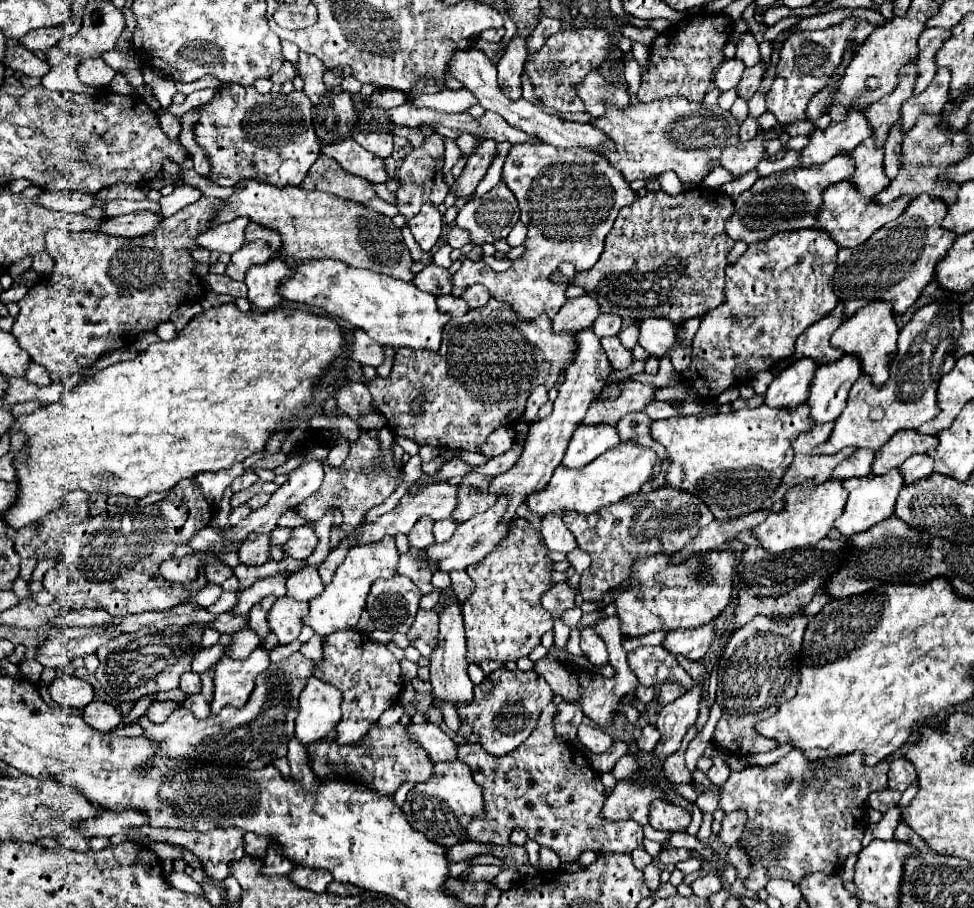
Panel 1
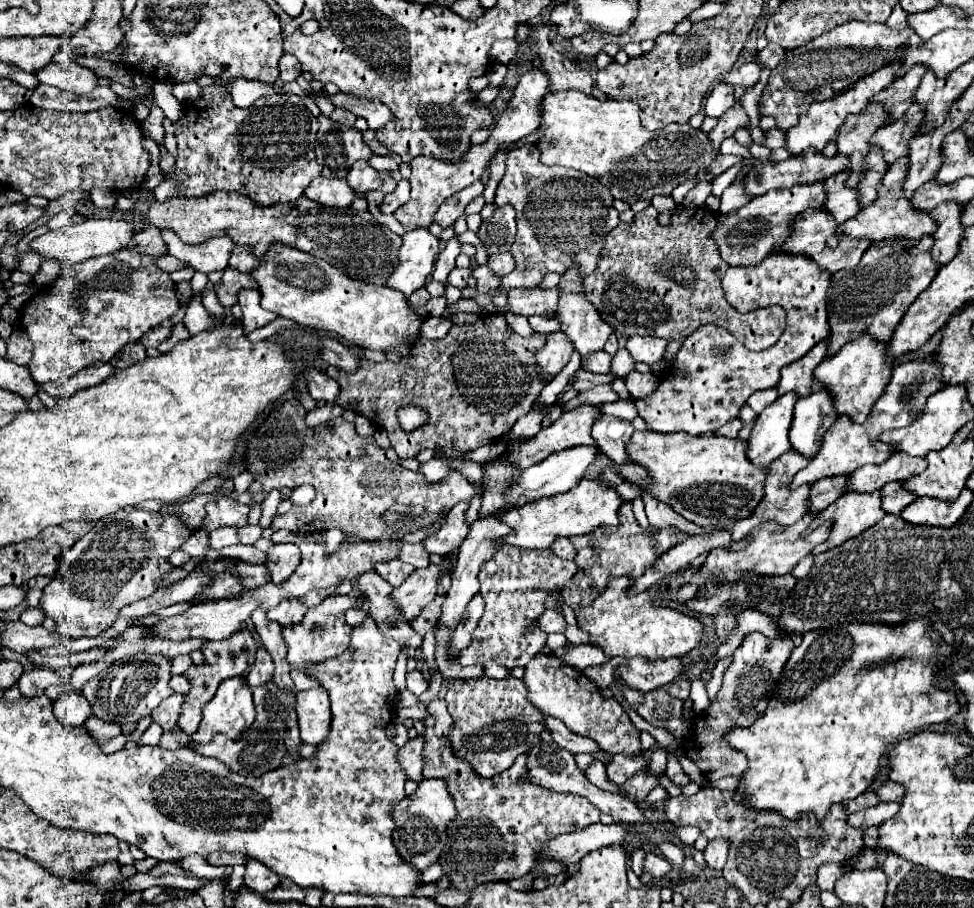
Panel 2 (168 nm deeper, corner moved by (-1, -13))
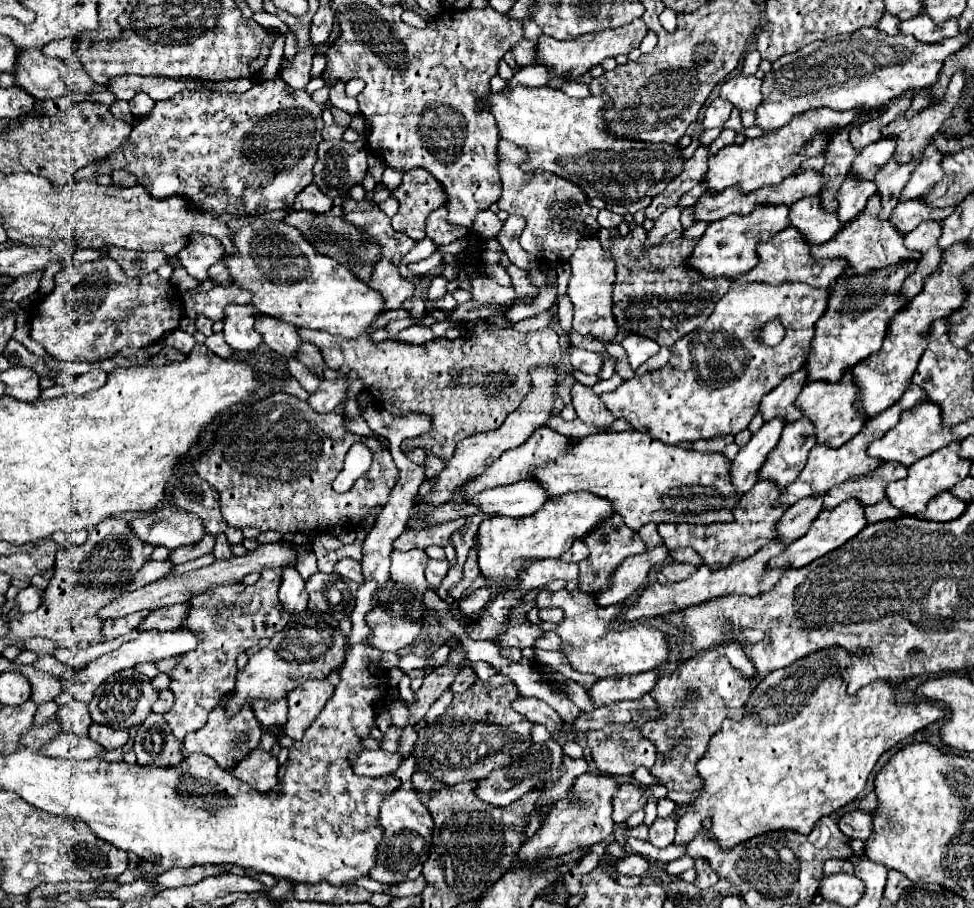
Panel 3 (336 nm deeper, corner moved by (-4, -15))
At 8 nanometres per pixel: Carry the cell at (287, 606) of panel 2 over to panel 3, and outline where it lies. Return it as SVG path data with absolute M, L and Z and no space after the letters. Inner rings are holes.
M285 568L279 586L279 600L287 610L303 612L307 610L307 590L305 580L299 576L295 568Z

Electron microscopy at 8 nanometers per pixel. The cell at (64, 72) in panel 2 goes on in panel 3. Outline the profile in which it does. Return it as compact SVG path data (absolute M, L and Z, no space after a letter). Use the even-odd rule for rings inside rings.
M21 50L15 62L15 84L37 100L69 94L65 76L69 68L59 58L47 58L41 50Z

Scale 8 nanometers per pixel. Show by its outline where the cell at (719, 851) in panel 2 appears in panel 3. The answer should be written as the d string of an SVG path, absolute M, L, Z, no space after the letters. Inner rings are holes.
M697 858L697 860L695 860L695 870L697 870L695 886L697 886L699 890L707 890L707 888L711 888L711 886L715 886L715 884L717 884L719 876L711 870L711 866L707 864L707 860Z

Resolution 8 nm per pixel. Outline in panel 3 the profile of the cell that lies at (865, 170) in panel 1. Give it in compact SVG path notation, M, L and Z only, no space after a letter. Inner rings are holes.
M803 198L791 206L791 226L801 232L803 242L825 244L841 228L835 212L825 212L819 206L819 198Z

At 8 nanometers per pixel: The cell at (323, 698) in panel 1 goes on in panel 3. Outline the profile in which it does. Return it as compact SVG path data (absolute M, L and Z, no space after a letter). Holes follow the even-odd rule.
M309 680L307 684L301 684L299 688L291 690L287 694L289 704L289 720L285 724L285 732L293 740L301 740L307 726L319 716L323 710L323 704L331 698L333 684L327 680Z

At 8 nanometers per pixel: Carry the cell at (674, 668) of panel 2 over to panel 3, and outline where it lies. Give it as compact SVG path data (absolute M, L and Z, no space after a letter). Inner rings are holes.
M643 672L639 676L613 676L605 680L597 680L593 688L587 690L593 706L607 706L619 700L639 700L643 694L651 692L657 684L657 672Z

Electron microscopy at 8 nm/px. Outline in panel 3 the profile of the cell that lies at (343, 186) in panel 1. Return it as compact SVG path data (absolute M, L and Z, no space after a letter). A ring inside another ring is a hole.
M309 184L303 192L299 192L299 196L291 208L321 214L321 212L329 212L333 208L333 200L325 192L321 192L317 188L317 184Z

